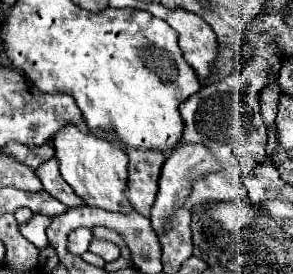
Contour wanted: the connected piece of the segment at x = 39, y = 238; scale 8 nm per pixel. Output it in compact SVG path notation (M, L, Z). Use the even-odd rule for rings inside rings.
M34 215L28 225L22 225L20 227L20 233L24 233L24 237L28 241L32 241L36 247L42 249L46 245L46 227L50 225L50 221L52 221L52 217Z

